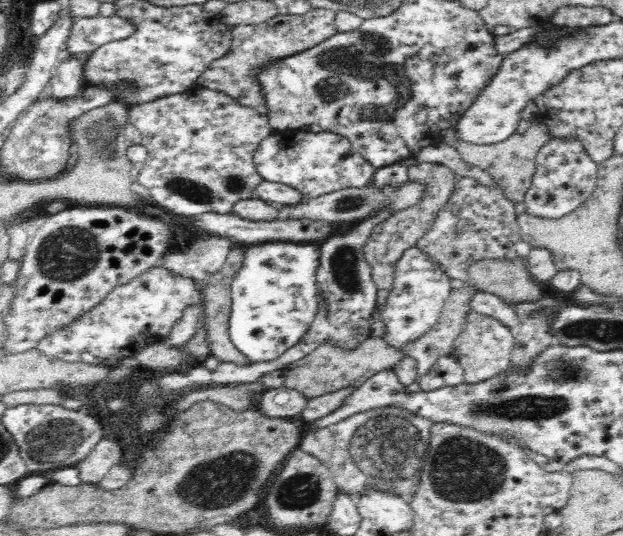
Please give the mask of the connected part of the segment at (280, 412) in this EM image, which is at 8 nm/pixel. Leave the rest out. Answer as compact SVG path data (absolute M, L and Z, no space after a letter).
M284 385L280 388L264 390L256 407L268 417L286 418L300 414L306 408L308 400L309 398L298 390Z

